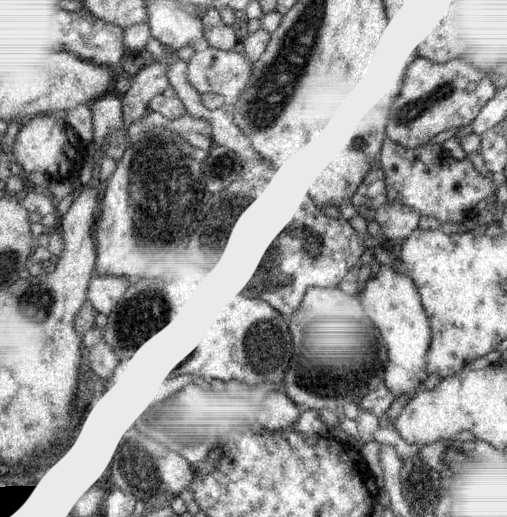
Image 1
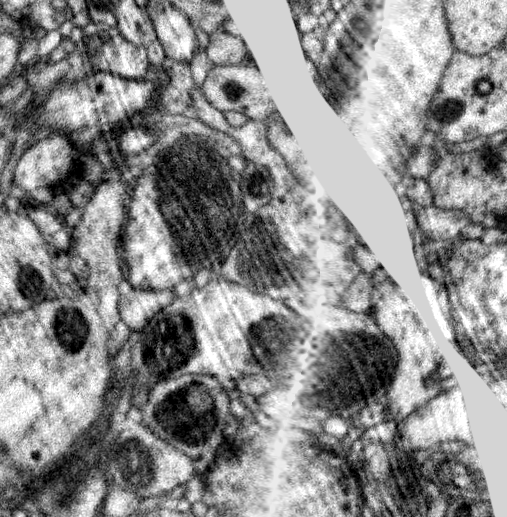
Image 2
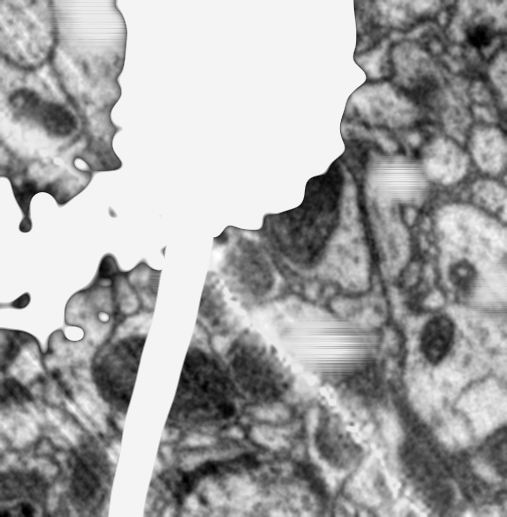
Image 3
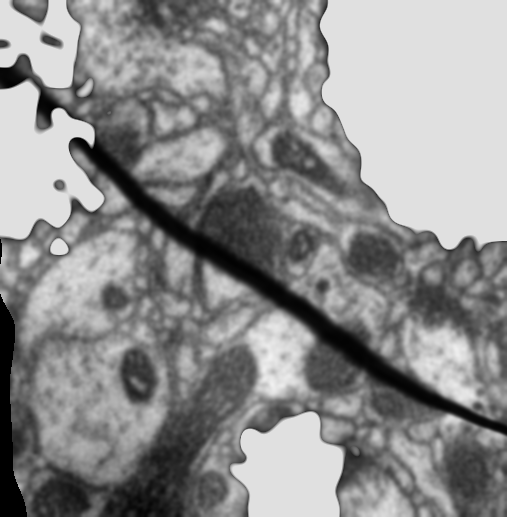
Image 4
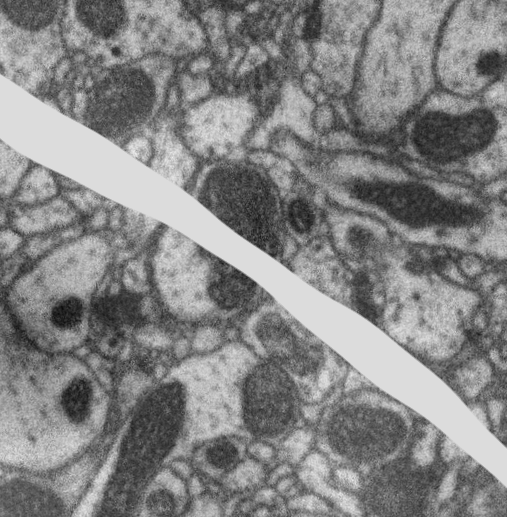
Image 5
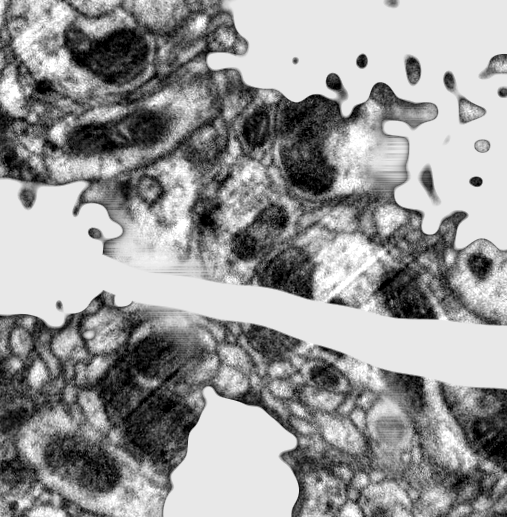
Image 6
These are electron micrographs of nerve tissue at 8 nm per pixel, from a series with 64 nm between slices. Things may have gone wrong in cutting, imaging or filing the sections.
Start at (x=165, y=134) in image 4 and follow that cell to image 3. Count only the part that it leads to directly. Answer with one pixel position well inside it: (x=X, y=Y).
(x=375, y=65)

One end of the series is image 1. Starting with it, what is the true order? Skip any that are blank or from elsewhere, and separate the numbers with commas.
1, 2, 3, 4, 5, 6

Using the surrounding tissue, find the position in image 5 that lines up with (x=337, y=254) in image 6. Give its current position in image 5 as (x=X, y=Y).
(x=215, y=372)

